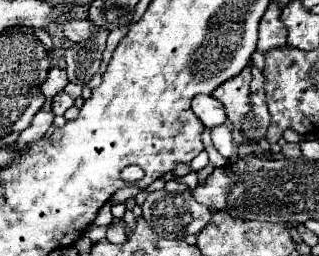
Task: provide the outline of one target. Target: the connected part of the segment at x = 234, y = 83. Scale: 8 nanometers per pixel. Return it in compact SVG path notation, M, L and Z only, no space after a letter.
M253 64L245 66L237 76L225 80L221 86L213 90L213 96L221 100L225 106L227 118L235 124L241 122L241 118L249 112L249 84L251 84L251 68Z

